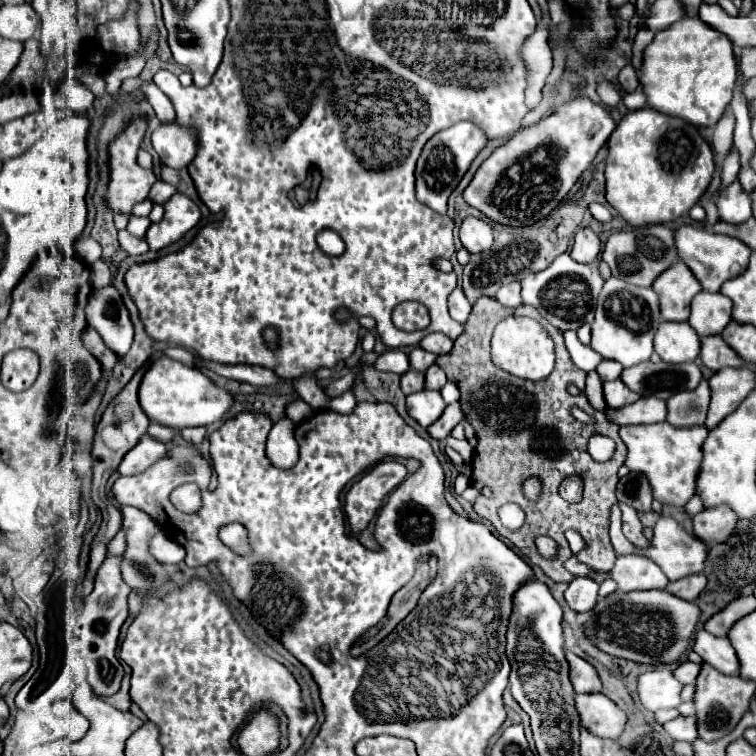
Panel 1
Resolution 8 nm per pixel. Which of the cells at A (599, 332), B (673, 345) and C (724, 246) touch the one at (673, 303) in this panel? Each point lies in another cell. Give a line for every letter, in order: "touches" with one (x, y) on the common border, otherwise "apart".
A: touches (658, 302)
B: touches (674, 321)
C: touches (692, 273)

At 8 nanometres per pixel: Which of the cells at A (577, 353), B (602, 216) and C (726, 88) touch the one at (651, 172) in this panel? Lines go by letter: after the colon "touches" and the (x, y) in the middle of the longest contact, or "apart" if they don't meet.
A: apart
B: touches (610, 208)
C: touches (673, 115)

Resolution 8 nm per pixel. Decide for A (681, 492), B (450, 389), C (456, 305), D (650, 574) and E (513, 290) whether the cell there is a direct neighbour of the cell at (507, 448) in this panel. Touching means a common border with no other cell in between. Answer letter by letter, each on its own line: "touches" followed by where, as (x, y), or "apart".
A: touches (624, 443)
B: touches (457, 386)
C: touches (469, 314)
D: touches (614, 563)
E: touches (501, 303)

